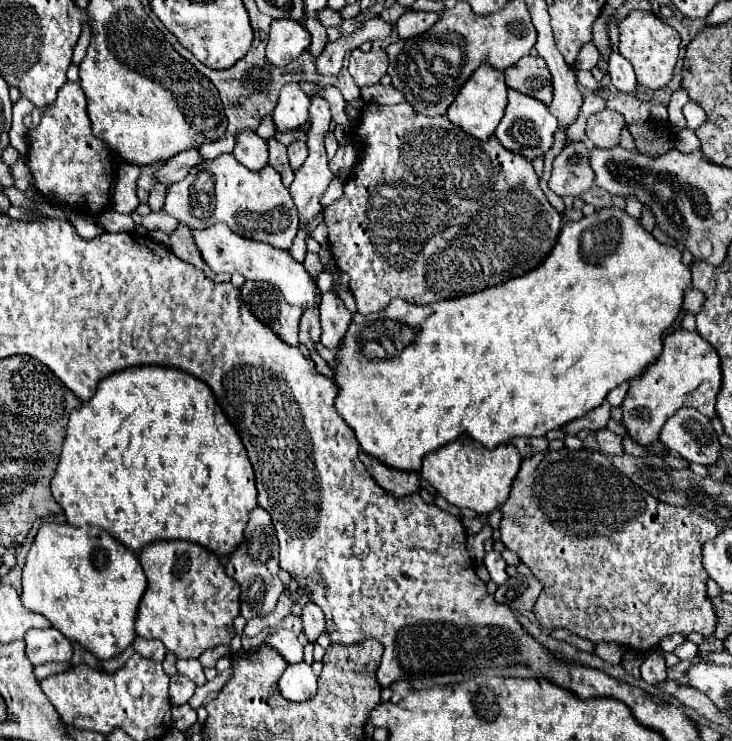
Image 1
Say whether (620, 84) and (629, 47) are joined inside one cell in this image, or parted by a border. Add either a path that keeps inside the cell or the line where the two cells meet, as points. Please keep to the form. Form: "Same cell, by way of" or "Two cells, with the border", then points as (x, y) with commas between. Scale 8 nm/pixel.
Two cells, with the border (618, 51), (620, 52), (620, 55), (622, 57), (625, 57), (632, 64), (637, 79), (637, 84)

